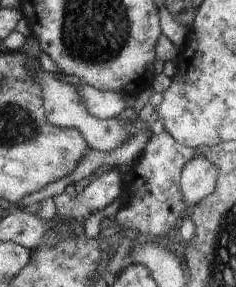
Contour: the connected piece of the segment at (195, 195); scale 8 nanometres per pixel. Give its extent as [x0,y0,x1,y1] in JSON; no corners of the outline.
[179,154,217,207]

